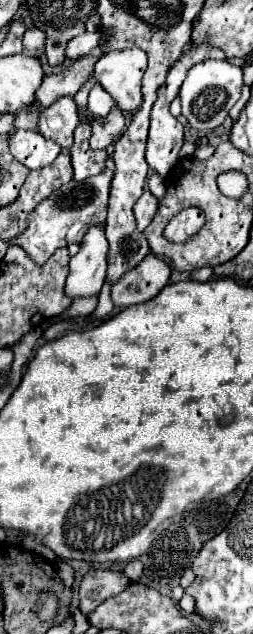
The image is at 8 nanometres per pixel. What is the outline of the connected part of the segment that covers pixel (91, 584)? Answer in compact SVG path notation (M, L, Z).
M90 570L80 580L80 610L88 616L100 602L110 596L120 594L128 584L128 578L122 572L114 570Z

